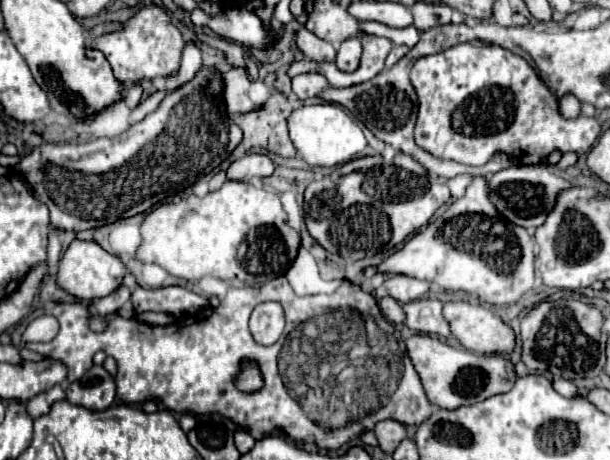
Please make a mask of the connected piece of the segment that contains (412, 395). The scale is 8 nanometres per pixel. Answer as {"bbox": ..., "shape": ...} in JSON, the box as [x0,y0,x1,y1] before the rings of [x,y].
{"bbox":[363,354,433,425],"shape":[[[407,354],[403,357],[403,375],[399,381],[399,389],[391,395],[391,401],[377,409],[377,413],[369,413],[363,421],[377,423],[381,419],[395,419],[405,425],[421,425],[431,417],[433,405],[427,401],[421,379]]]}

